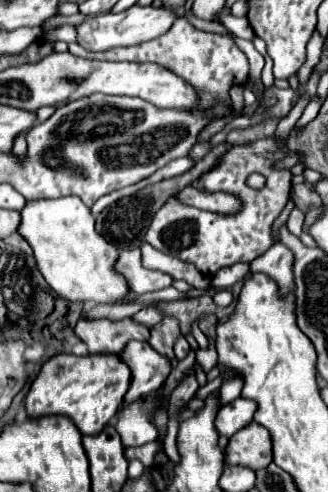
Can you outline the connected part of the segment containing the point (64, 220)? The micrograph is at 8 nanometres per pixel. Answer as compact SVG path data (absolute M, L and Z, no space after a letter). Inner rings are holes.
M77 196L57 200L29 200L21 210L21 224L17 232L33 248L37 268L49 286L71 302L121 302L129 294L125 278L113 270L117 248L113 248L95 230L95 218Z

